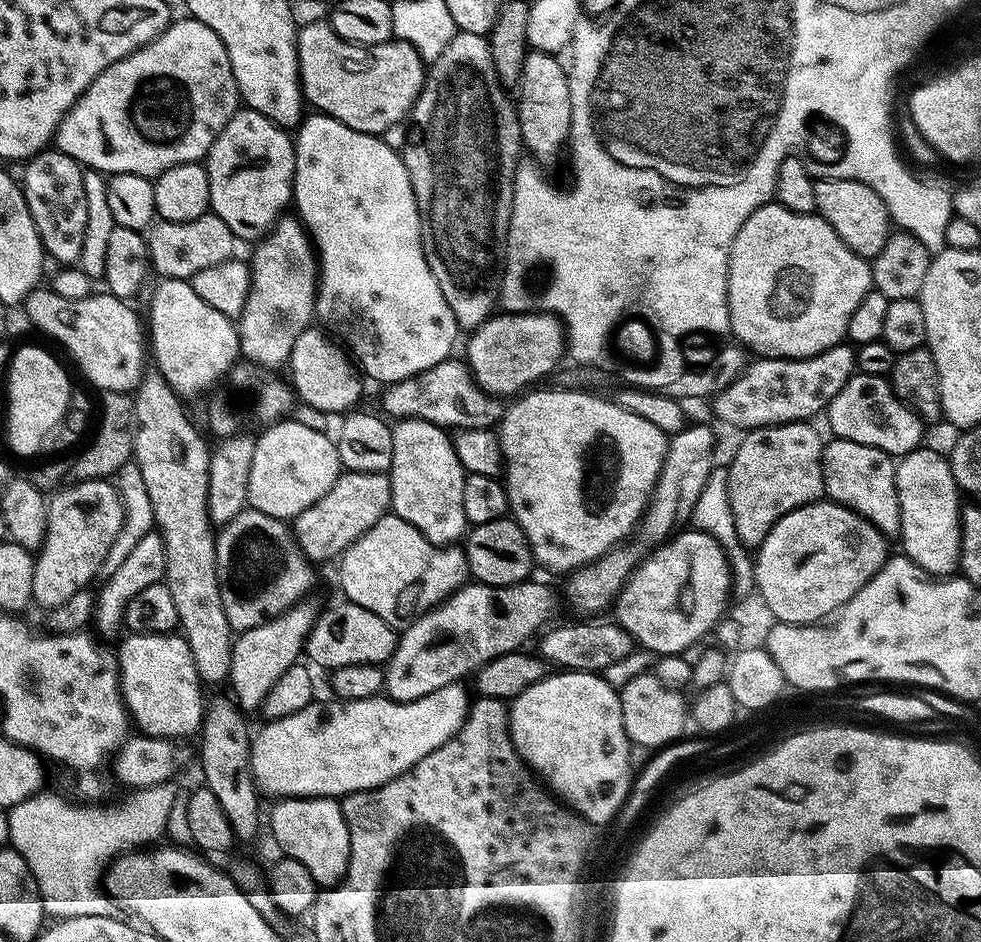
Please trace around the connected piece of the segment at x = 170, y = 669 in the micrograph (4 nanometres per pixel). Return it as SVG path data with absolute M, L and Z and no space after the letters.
M175 631L170 632L132 632L118 647L120 661L120 693L124 696L124 706L128 710L131 723L136 724L141 733L146 736L166 736L181 738L180 736L195 737L199 733L200 725L204 722L206 707L205 689L195 668L194 658L191 656L190 646L183 635Z

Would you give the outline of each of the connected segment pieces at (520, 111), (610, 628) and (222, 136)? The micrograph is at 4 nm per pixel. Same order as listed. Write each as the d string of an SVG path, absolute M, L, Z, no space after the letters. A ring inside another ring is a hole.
M529 51L522 62L522 71L518 81L520 101L515 101L516 117L520 123L520 138L525 149L537 156L535 159L548 160L556 156L568 143L572 125L572 107L570 106L570 82L568 69L550 52Z
M580 618L577 619L580 620L577 624L560 624L557 628L549 627L539 637L539 640L541 639L540 649L538 649L540 659L545 665L555 666L560 670L607 673L607 668L622 663L631 654L634 641L632 635L623 626L617 624L615 619L600 619L604 618Z
M247 106L241 107L226 122L226 126L214 138L206 157L208 181L210 182L210 208L226 226L230 226L237 241L256 242L280 219L284 208L292 200L292 179L296 173L296 149L294 140L285 129L270 118L258 114Z

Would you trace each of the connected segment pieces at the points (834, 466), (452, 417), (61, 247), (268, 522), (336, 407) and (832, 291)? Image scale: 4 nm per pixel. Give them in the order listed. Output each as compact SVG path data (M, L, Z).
M832 438L825 443L822 458L824 496L866 518L886 538L900 531L900 507L896 489L896 460L874 446Z
M456 359L443 360L438 362L438 366L430 366L430 370L422 370L410 378L387 385L383 389L385 408L383 411L392 418L402 420L418 418L434 422L445 430L492 428L499 425L506 411L501 397L492 396L477 386L467 363L463 359Z
M45 150L32 157L31 160L27 161L23 165L24 168L24 180L22 176L22 187L24 189L24 197L26 198L26 206L30 206L30 218L34 218L34 226L38 230L38 234L40 235L40 240L44 244L45 253L49 257L52 256L57 261L55 262L60 266L72 266L77 263L80 259L80 255L82 254L82 238L86 238L86 186L84 185L84 173L85 169L78 163L74 158L70 158L66 153L61 152L59 150Z
M246 506L215 533L215 539L222 606L232 630L237 633L250 630L307 597L304 595L312 588L314 564L304 557L285 521Z
M308 327L294 342L291 368L291 387L295 395L299 399L301 396L310 407L317 408L320 412L344 414L359 405L356 403L360 400L361 377L358 375L357 365L350 359L349 353L329 333L319 327Z
M769 202L763 204L758 210L754 210L750 214L750 218L746 218L746 222L742 222L742 230L738 230L738 234L730 246L730 254L728 255L730 332L731 335L737 336L733 337L741 345L744 345L753 353L756 351L755 355L760 358L777 356L787 360L797 360L807 356L817 356L826 350L830 350L835 344L841 343L847 337L850 314L854 314L854 309L858 306L858 302L862 302L862 298L866 298L866 294L873 291L873 288L871 263L865 257L859 256L854 250L850 250L850 246L846 246L846 242L842 242L842 238L838 238L838 234L834 234L834 226L830 226L830 222L823 220L819 214L795 212L778 202Z

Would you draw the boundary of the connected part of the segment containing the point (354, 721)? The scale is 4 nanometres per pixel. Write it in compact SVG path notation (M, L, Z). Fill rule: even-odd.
M463 683L442 686L429 696L414 702L389 700L387 695L358 698L357 700L329 699L329 704L313 702L307 704L298 714L286 714L286 718L267 721L260 733L250 740L248 764L257 789L265 797L291 798L293 796L331 796L343 798L351 792L365 792L381 788L386 782L408 772L415 764L422 762L426 754L434 754L464 724L468 717L470 695Z

